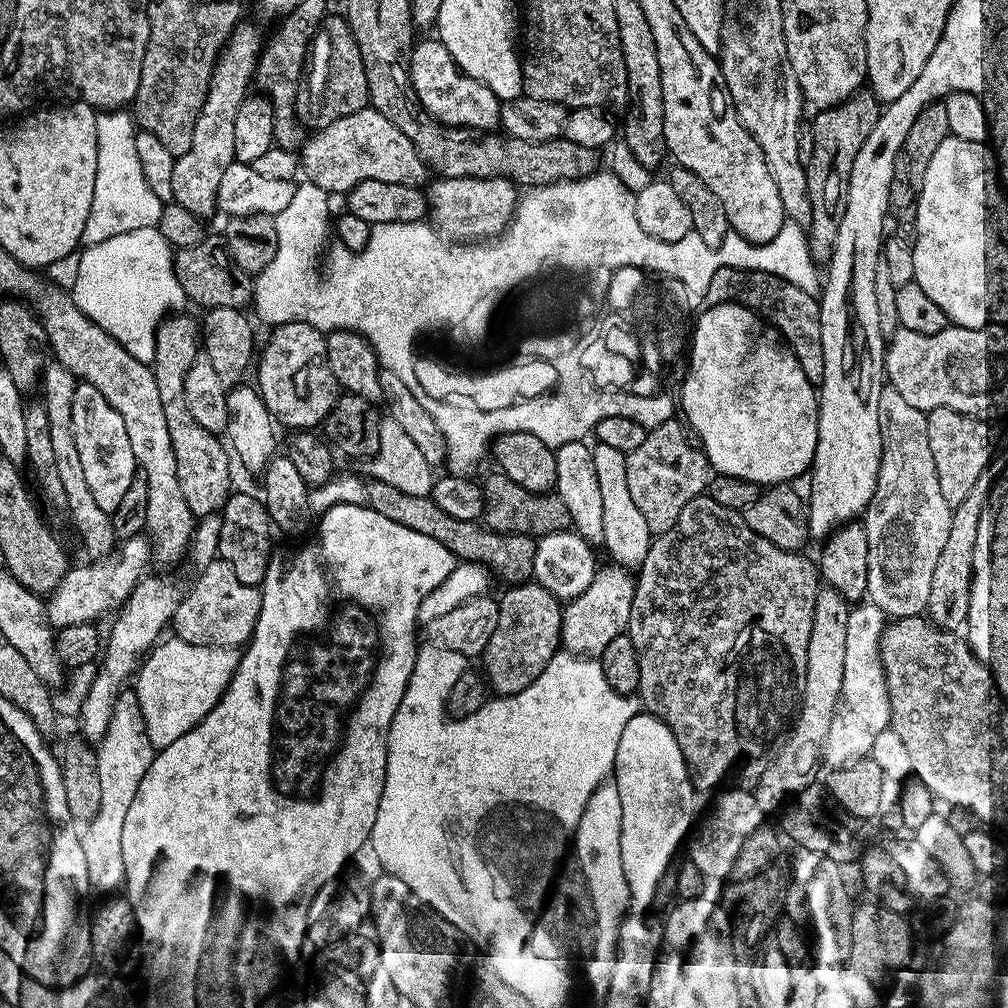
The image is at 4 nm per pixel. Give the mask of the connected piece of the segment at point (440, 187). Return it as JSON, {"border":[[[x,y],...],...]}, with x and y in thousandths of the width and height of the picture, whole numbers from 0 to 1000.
{"border":[[[442,175],[433,177],[433,180],[427,183],[424,184],[423,193],[428,221],[449,239],[476,240],[481,236],[491,236],[503,226],[512,213],[514,187],[502,175],[481,179],[465,175]]]}

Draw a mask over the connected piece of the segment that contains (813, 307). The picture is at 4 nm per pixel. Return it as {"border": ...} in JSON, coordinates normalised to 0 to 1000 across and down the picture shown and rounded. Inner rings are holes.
{"border":[[[739,266],[712,267],[708,276],[704,276],[702,287],[706,290],[706,303],[735,302],[747,307],[751,313],[768,323],[778,340],[792,355],[792,359],[805,381],[812,383],[815,380],[819,367],[819,351],[815,351],[813,299],[810,294],[800,292],[800,288],[792,288],[792,284],[788,284],[788,280],[780,280],[780,276],[775,274]]]}

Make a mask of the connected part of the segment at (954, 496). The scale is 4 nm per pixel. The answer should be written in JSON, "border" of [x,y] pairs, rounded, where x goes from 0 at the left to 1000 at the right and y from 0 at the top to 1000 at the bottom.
{"border":[[[928,405],[919,412],[919,435],[923,435],[923,450],[927,450],[927,466],[931,466],[931,483],[935,486],[935,494],[945,502],[953,500],[958,490],[962,490],[970,470],[974,470],[984,456],[984,443],[988,440],[985,422],[979,417],[971,417],[941,405]]]}

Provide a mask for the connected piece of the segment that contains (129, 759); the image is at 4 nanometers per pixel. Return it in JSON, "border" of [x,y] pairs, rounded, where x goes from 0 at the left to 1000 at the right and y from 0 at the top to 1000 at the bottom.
{"border":[[[125,683],[115,690],[110,705],[109,720],[96,739],[97,772],[100,773],[100,797],[98,806],[79,825],[79,838],[84,848],[86,873],[94,883],[109,887],[122,880],[124,856],[121,850],[121,822],[125,807],[133,796],[133,788],[152,758],[155,743],[144,726],[144,713],[132,684]]]}

